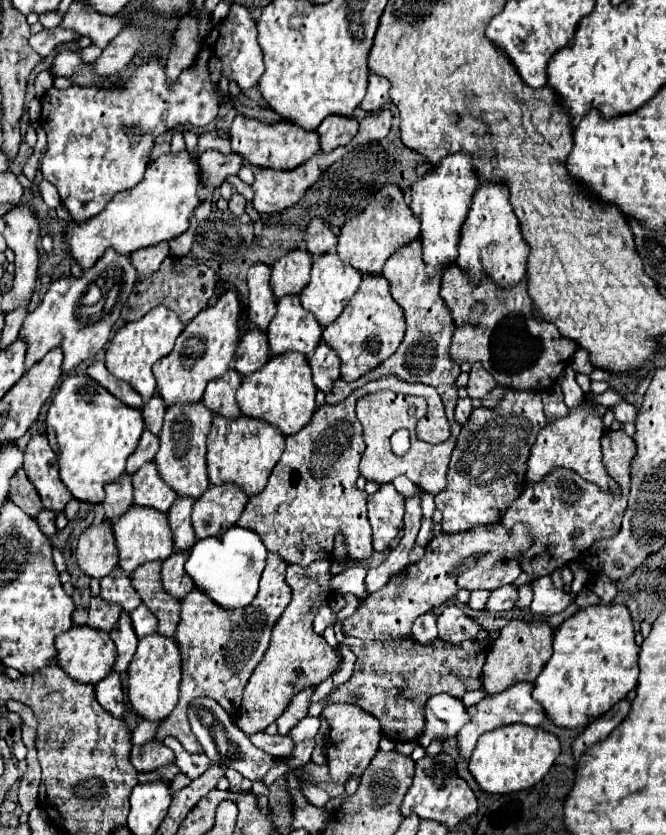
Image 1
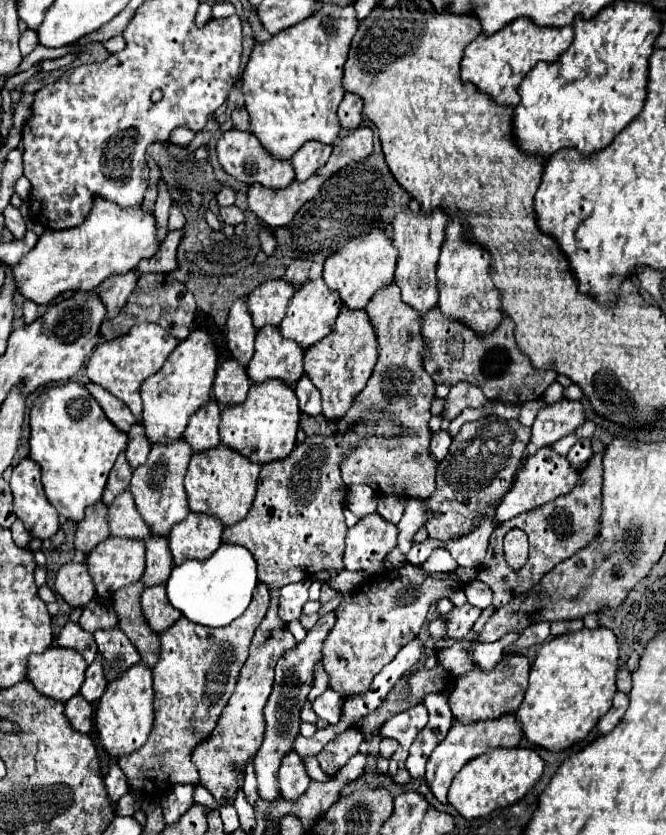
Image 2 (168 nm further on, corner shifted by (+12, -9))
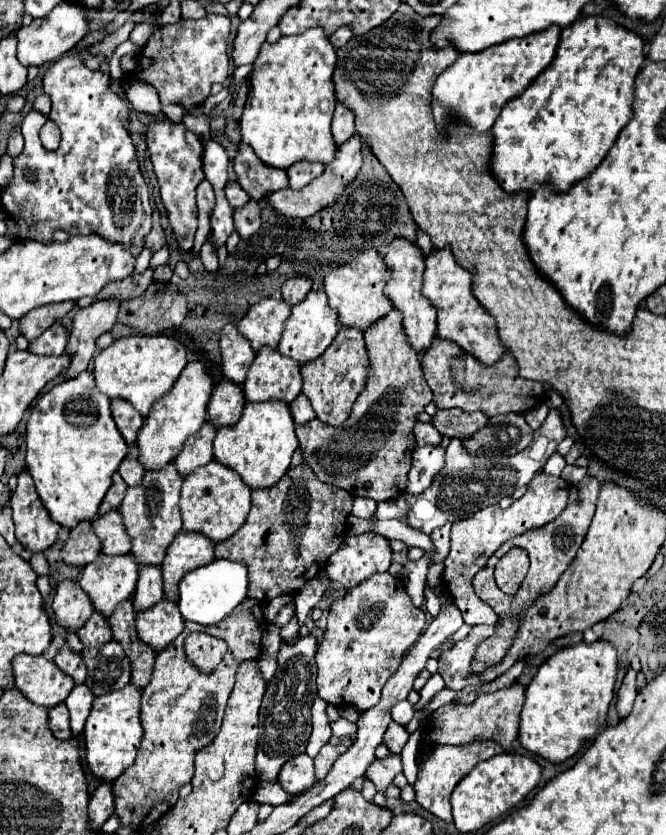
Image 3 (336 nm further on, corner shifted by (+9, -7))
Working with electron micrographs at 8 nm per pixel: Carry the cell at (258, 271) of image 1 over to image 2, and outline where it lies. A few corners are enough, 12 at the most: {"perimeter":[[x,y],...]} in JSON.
{"perimeter":[[238,298],[226,320],[226,344],[240,366],[254,354],[252,316]]}

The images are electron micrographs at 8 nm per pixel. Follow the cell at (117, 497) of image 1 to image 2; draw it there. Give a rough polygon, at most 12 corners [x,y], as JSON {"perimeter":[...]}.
{"perimeter":[[88,506],[74,536],[76,550],[90,554],[110,536],[108,506]]}

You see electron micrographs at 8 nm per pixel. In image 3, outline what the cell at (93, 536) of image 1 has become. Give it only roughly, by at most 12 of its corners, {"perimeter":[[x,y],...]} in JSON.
{"perimeter":[[63,580],[53,612],[61,626],[79,630],[93,614],[79,582]]}

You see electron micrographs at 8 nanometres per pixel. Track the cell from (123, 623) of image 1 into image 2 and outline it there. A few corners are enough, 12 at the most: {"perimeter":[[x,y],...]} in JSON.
{"perimeter":[[100,656],[88,666],[80,696],[96,702],[106,688]]}

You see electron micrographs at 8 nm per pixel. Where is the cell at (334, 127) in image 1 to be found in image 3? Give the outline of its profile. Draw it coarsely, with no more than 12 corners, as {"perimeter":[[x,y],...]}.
{"perimeter":[[295,162],[289,186],[299,190],[321,176],[325,164]]}

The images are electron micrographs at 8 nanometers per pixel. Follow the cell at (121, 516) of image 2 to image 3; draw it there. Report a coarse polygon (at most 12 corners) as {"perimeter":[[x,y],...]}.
{"perimeter":[[119,510],[95,518],[105,554],[127,554],[131,538]]}

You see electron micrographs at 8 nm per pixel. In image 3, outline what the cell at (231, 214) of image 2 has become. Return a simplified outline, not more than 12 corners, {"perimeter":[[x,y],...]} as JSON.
{"perimeter":[[257,202],[237,208],[233,220],[241,238],[253,236],[261,226]]}

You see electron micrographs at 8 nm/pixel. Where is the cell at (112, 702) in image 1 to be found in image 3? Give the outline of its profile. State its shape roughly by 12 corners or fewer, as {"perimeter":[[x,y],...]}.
{"perimeter":[[65,704],[49,710],[49,726],[59,740],[73,738]]}

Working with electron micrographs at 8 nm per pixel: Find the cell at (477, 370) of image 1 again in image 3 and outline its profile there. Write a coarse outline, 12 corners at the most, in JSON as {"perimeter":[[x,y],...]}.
{"perimeter":[[437,410],[443,436],[469,438],[487,424],[483,412]]}

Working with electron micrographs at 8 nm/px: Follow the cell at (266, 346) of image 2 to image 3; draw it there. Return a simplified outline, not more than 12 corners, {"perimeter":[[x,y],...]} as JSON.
{"perimeter":[[261,348],[243,384],[249,402],[293,402],[301,364]]}

